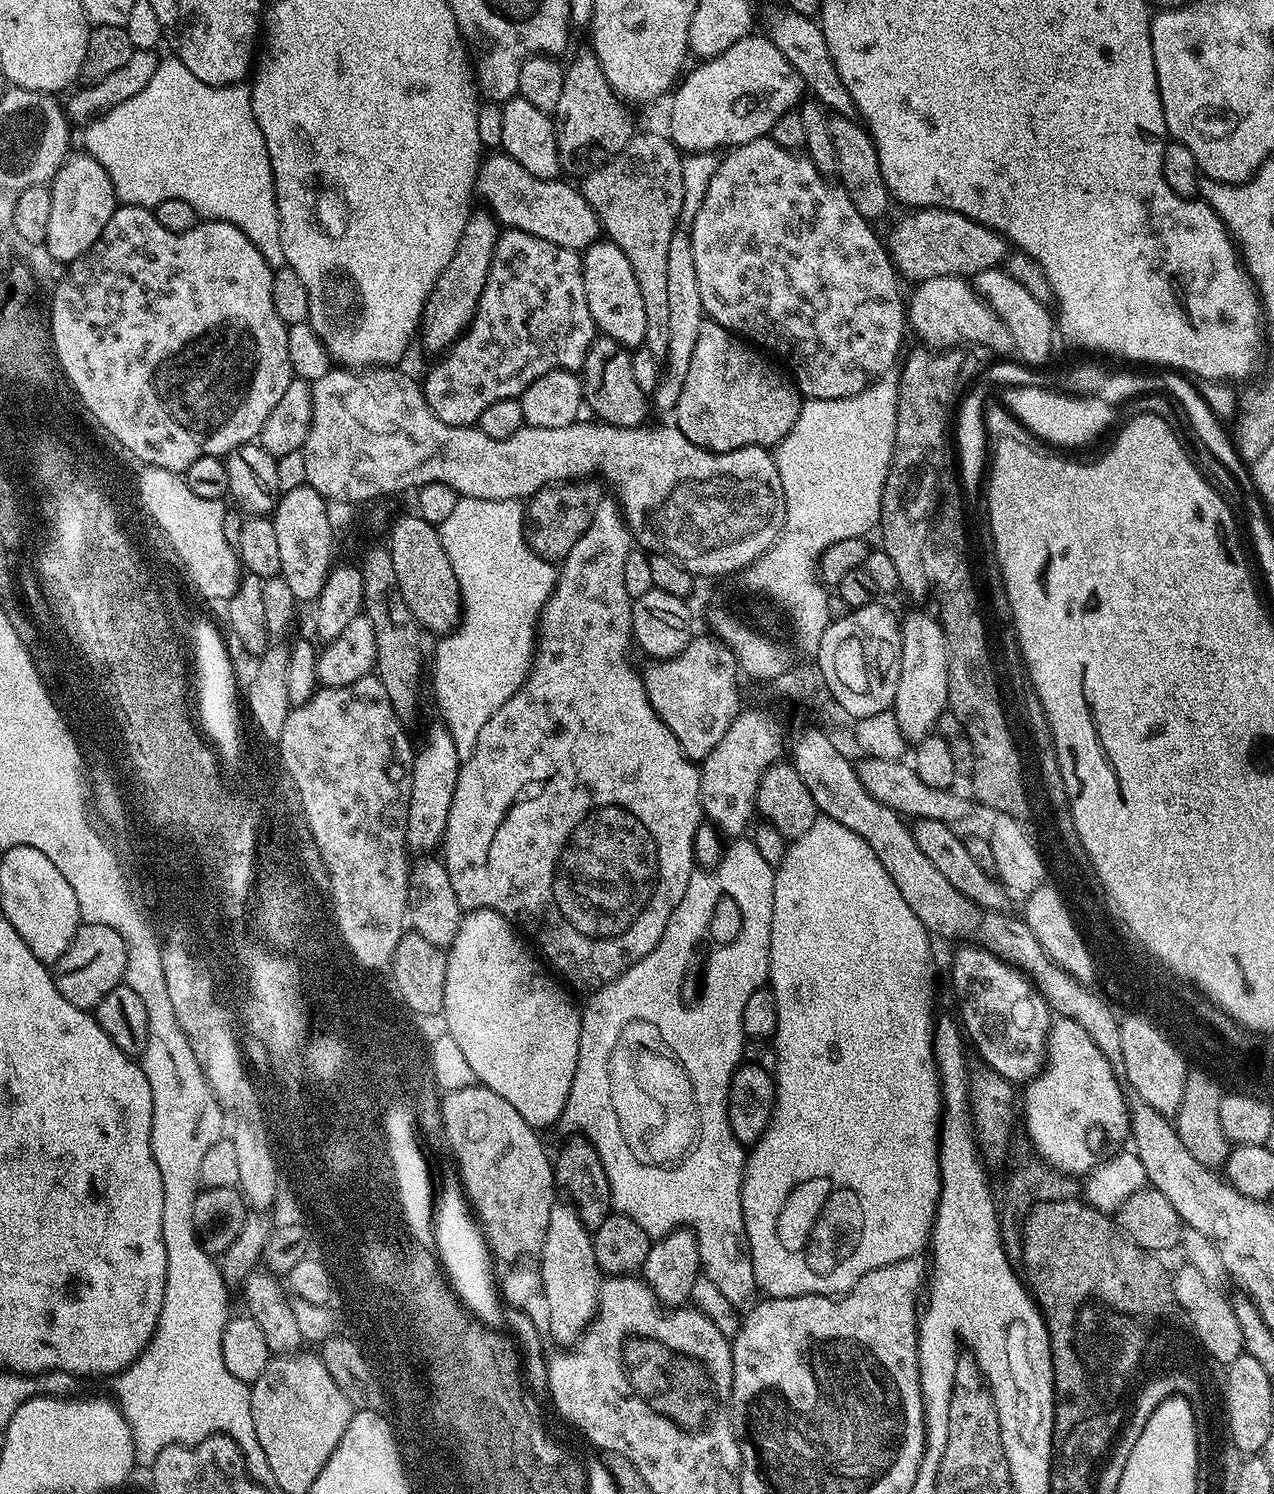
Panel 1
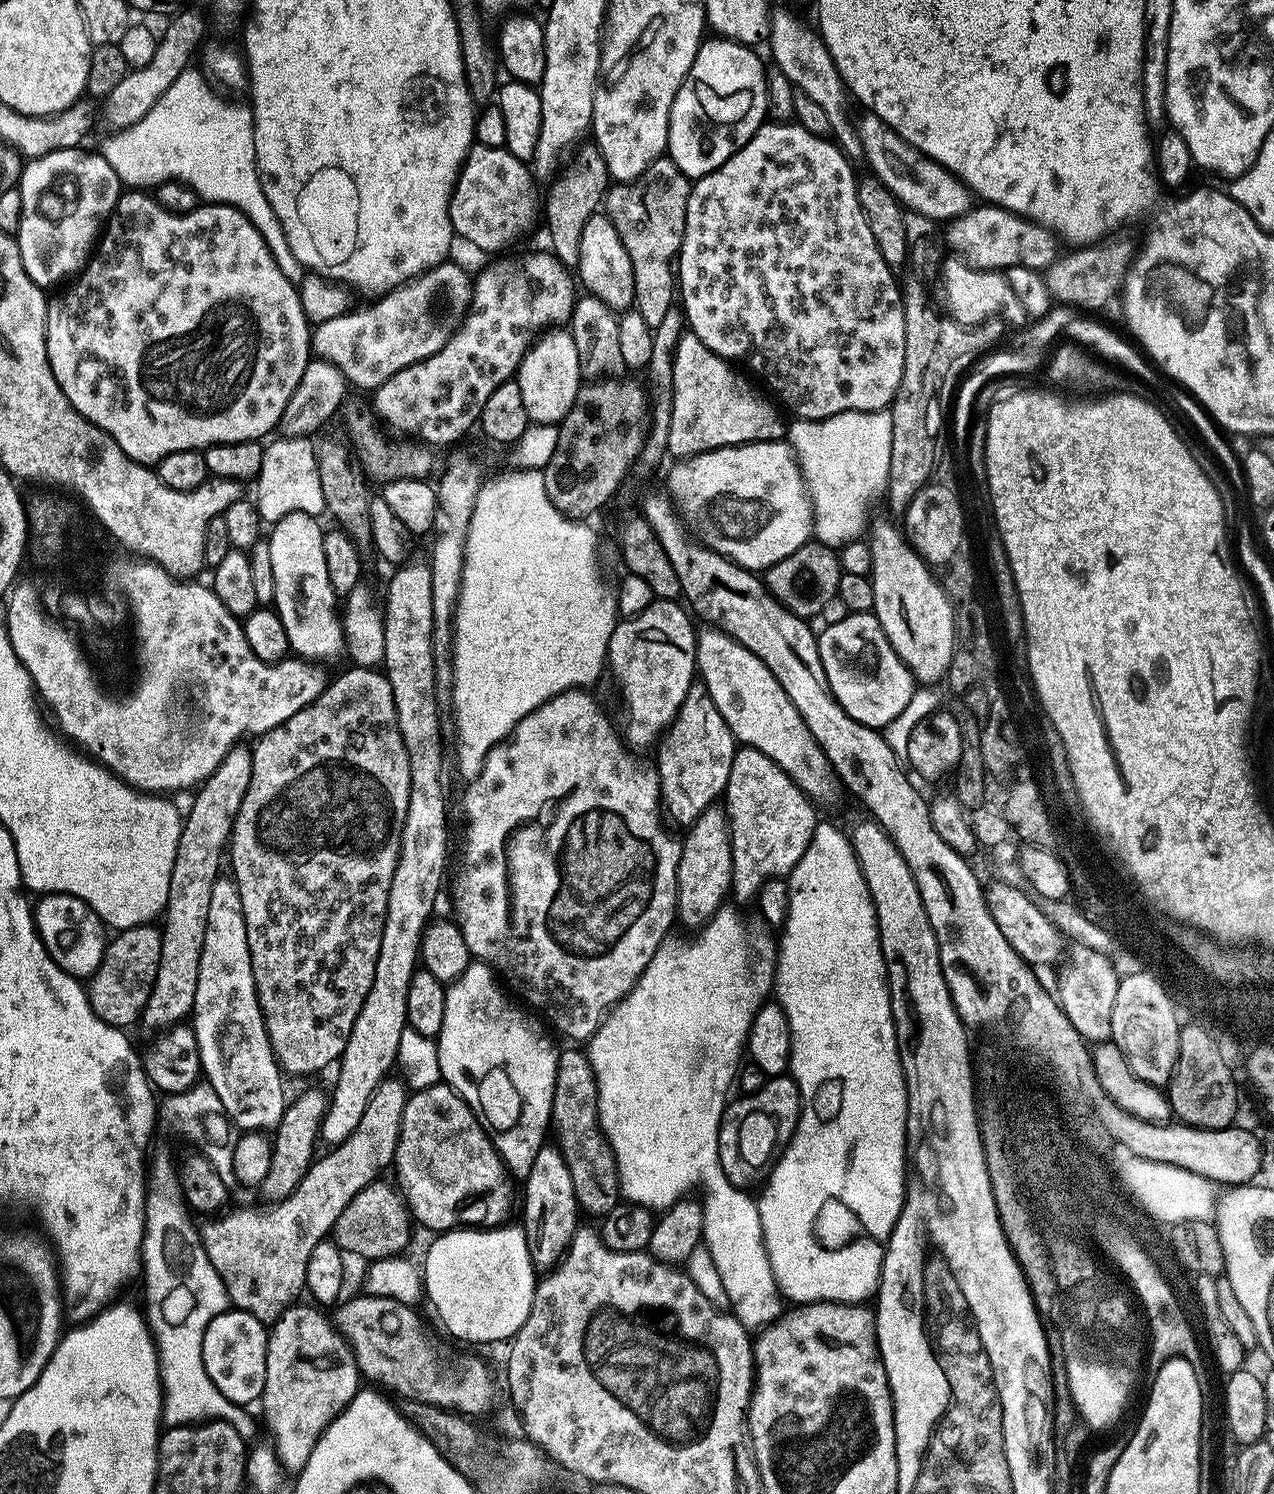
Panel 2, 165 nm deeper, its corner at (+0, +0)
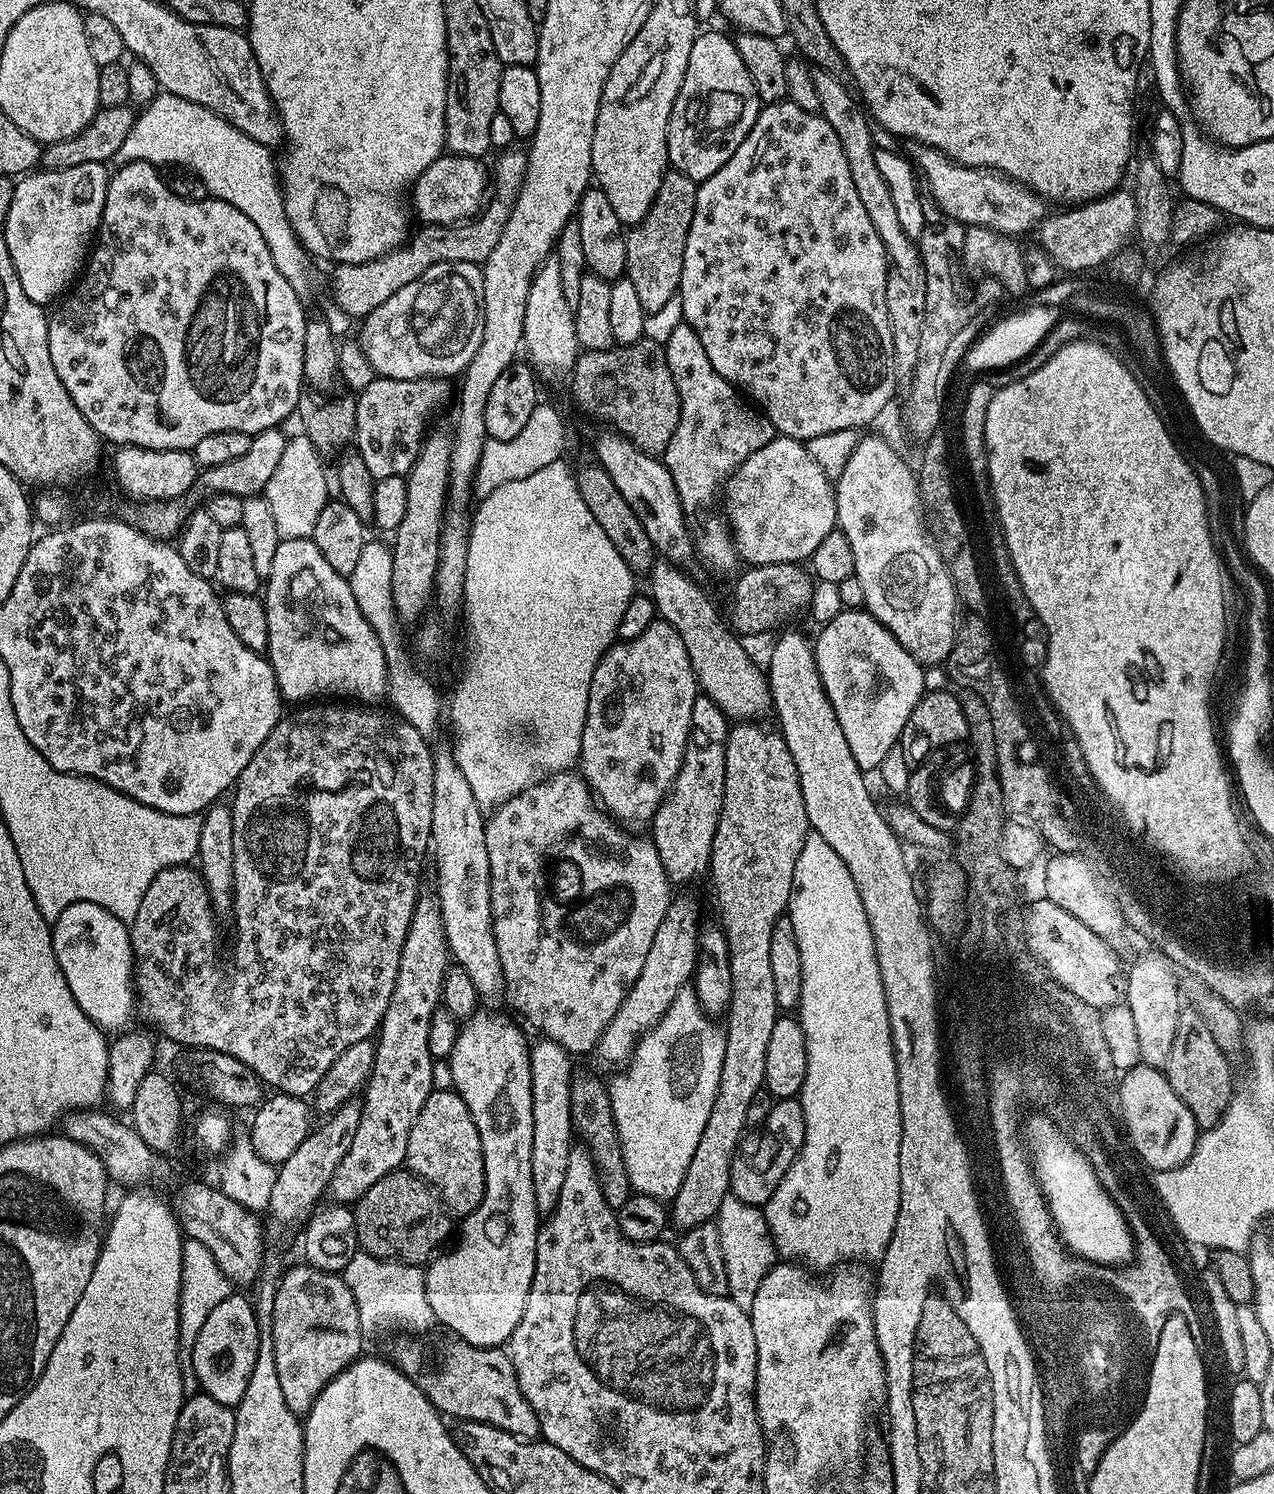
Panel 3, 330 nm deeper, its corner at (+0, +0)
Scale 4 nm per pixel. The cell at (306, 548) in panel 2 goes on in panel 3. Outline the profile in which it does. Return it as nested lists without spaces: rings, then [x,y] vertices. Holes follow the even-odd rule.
[[[313,540],[280,541],[278,554],[274,554],[274,570],[270,570],[266,577],[262,599],[268,627],[266,659],[272,664],[274,678],[285,701],[316,702],[321,698],[351,698],[356,702],[376,702],[380,695],[383,697],[388,692],[387,662],[382,643],[370,622],[358,610],[349,581],[330,570],[330,562],[322,558],[322,550],[318,550]]]

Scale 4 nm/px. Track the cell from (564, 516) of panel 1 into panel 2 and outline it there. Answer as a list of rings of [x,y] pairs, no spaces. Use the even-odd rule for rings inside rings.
[[[605,378],[595,382],[585,383],[578,390],[578,394],[574,398],[574,406],[566,414],[566,418],[560,421],[558,442],[554,449],[554,454],[551,455],[547,465],[542,469],[544,474],[544,489],[550,498],[550,502],[556,509],[558,509],[563,516],[571,516],[573,520],[583,521],[584,516],[592,516],[599,510],[603,504],[608,504],[612,500],[612,495],[620,488],[620,483],[623,482],[628,472],[633,469],[636,457],[639,455],[642,445],[644,445],[644,438],[646,435],[646,411],[648,404],[646,401],[646,392],[643,387],[640,388],[634,381],[628,380],[632,378]]]

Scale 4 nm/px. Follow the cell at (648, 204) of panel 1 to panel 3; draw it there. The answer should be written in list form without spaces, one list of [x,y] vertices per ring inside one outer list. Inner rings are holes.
[[[675,170],[664,173],[664,181],[645,214],[644,221],[635,225],[626,236],[626,279],[634,282],[638,298],[648,312],[656,312],[666,302],[677,299],[682,278],[682,258],[686,250],[686,234],[694,218],[697,181]]]

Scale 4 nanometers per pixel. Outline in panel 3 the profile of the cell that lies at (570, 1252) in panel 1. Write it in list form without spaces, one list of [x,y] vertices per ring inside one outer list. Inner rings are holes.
[[[540,1038],[530,1048],[530,1078],[534,1102],[534,1150],[530,1150],[530,1174],[534,1174],[534,1202],[541,1214],[551,1214],[556,1208],[558,1194],[562,1194],[562,1182],[566,1182],[566,1166],[570,1163],[570,1150],[574,1147],[574,1129],[570,1114],[570,1090],[574,1079],[573,1057],[558,1042]]]

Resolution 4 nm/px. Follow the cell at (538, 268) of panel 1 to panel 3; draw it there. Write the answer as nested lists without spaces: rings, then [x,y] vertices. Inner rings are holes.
[[[379,377],[366,390],[356,396],[356,439],[354,450],[366,462],[366,470],[370,470],[373,481],[395,476],[407,477],[420,453],[420,445],[424,442],[428,419],[447,402],[453,399],[454,388],[444,378],[430,380],[395,380],[394,378]]]

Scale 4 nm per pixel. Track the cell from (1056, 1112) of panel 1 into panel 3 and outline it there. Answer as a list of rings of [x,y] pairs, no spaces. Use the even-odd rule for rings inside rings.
[[[1141,1067],[1131,1071],[1132,1080],[1124,1084],[1124,1112],[1128,1112],[1128,1128],[1132,1128],[1132,1136],[1136,1136],[1136,1144],[1140,1144],[1140,1152],[1144,1152],[1147,1160],[1152,1160],[1156,1168],[1173,1168],[1188,1156],[1190,1150],[1196,1149],[1198,1129],[1194,1114],[1186,1110],[1186,1102],[1174,1094],[1167,1076],[1158,1068]]]

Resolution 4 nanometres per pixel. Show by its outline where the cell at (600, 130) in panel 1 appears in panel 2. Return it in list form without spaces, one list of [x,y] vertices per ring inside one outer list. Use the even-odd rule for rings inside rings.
[[[594,144],[582,147],[574,160],[563,170],[553,182],[544,198],[544,223],[548,226],[550,245],[556,255],[569,268],[575,267],[580,261],[582,229],[592,215],[597,213],[610,186],[610,177],[605,159]]]

